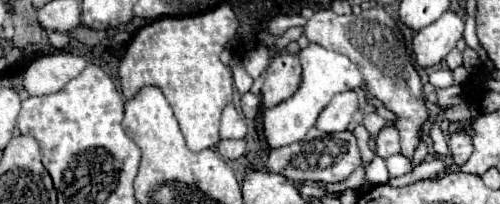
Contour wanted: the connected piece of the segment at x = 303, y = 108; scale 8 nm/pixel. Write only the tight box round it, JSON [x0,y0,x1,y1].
[264,44,364,148]

